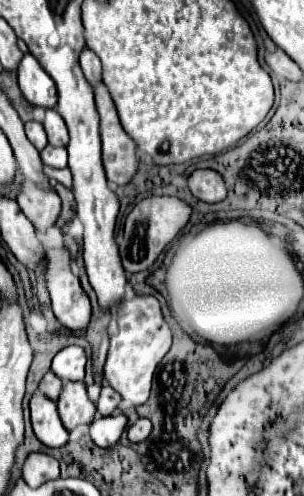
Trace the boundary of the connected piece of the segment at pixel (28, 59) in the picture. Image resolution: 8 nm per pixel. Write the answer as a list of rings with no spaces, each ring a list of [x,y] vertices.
[[[31,54],[23,56],[17,74],[19,74],[19,88],[25,100],[29,100],[33,106],[55,108],[57,104],[55,82],[47,76],[47,72]]]

